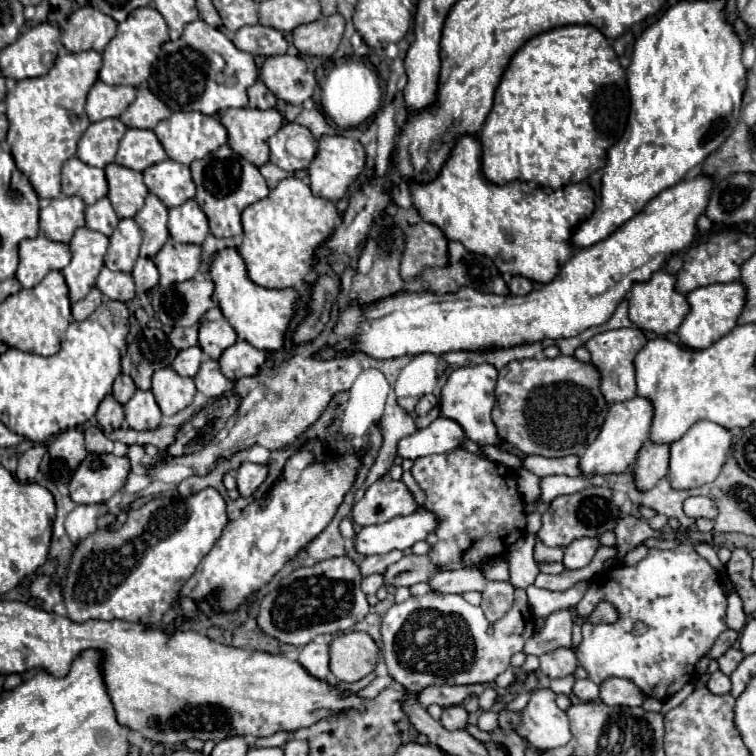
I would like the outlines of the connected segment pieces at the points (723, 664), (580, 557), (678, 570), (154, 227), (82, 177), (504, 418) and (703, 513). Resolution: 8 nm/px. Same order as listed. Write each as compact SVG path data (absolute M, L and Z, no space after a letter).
M730 648L730 650L726 650L726 652L718 658L720 670L722 670L726 676L730 676L730 674L736 670L736 666L742 662L742 658L744 658L744 654L742 654L740 648Z
M578 538L578 540L574 540L564 550L564 566L568 570L584 568L592 560L592 556L596 554L598 548L600 548L600 540L598 538Z
M680 544L672 550L652 548L648 556L634 566L616 566L604 570L590 582L588 592L576 606L576 612L588 618L604 600L614 604L618 620L614 624L582 624L582 644L576 650L580 666L586 668L588 678L596 684L600 684L608 676L630 678L642 690L644 696L652 696L658 700L670 698L674 692L678 692L684 684L688 684L694 678L696 662L710 652L718 634L722 634L728 628L726 594L720 586L718 574L706 558L696 554L692 544Z
M148 194L144 208L138 210L134 220L138 222L144 236L140 246L140 256L152 258L168 240L168 228L166 228L168 208L160 202L156 194Z
M76 156L70 158L62 168L62 192L66 196L80 196L86 204L94 204L108 194L104 170L88 166Z
M560 354L554 360L548 358L530 358L522 362L510 362L498 372L496 382L496 404L492 408L492 420L500 436L522 450L524 454L540 454L546 458L558 458L568 454L584 454L590 446L606 418L610 404L600 390L600 370L592 362L580 362L574 356Z
M690 496L684 502L684 512L690 518L716 518L718 510L712 498L708 496Z

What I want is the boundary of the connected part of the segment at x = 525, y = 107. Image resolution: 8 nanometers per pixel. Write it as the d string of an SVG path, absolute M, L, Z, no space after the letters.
M562 26L530 38L510 60L494 94L494 106L478 134L482 144L482 172L502 186L514 180L534 182L554 190L582 182L604 168L606 152L628 124L628 86L612 46L594 26Z

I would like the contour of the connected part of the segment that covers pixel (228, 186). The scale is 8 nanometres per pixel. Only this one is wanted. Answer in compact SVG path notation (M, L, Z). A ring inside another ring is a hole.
M228 144L220 146L214 154L208 154L202 160L194 160L190 164L190 170L192 180L198 188L194 200L198 202L198 206L202 206L204 214L208 216L210 232L216 238L232 238L242 234L242 222L240 222L242 210L248 204L268 196L268 186L260 170L248 160L244 160L240 154L236 154Z

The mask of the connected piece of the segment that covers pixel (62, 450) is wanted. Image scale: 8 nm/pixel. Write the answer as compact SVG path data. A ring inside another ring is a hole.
M66 430L56 436L56 440L48 446L48 454L52 460L64 460L68 470L62 470L62 476L74 472L78 464L86 458L88 450L84 446L84 434L80 430Z

